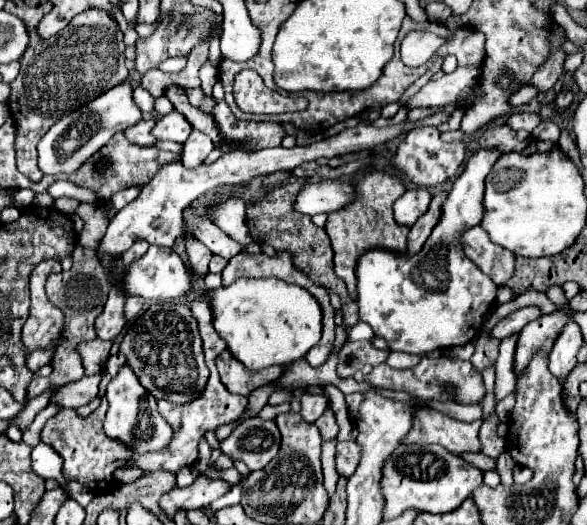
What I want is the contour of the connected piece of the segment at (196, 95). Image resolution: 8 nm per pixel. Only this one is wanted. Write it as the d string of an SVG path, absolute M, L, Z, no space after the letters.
M198 87L198 89L184 89L186 91L186 95L188 95L188 99L190 99L190 103L194 105L194 107L206 107L206 111L212 111L212 107L214 107L214 99L210 99L210 101L206 101L204 99L204 95L202 95L202 89Z

